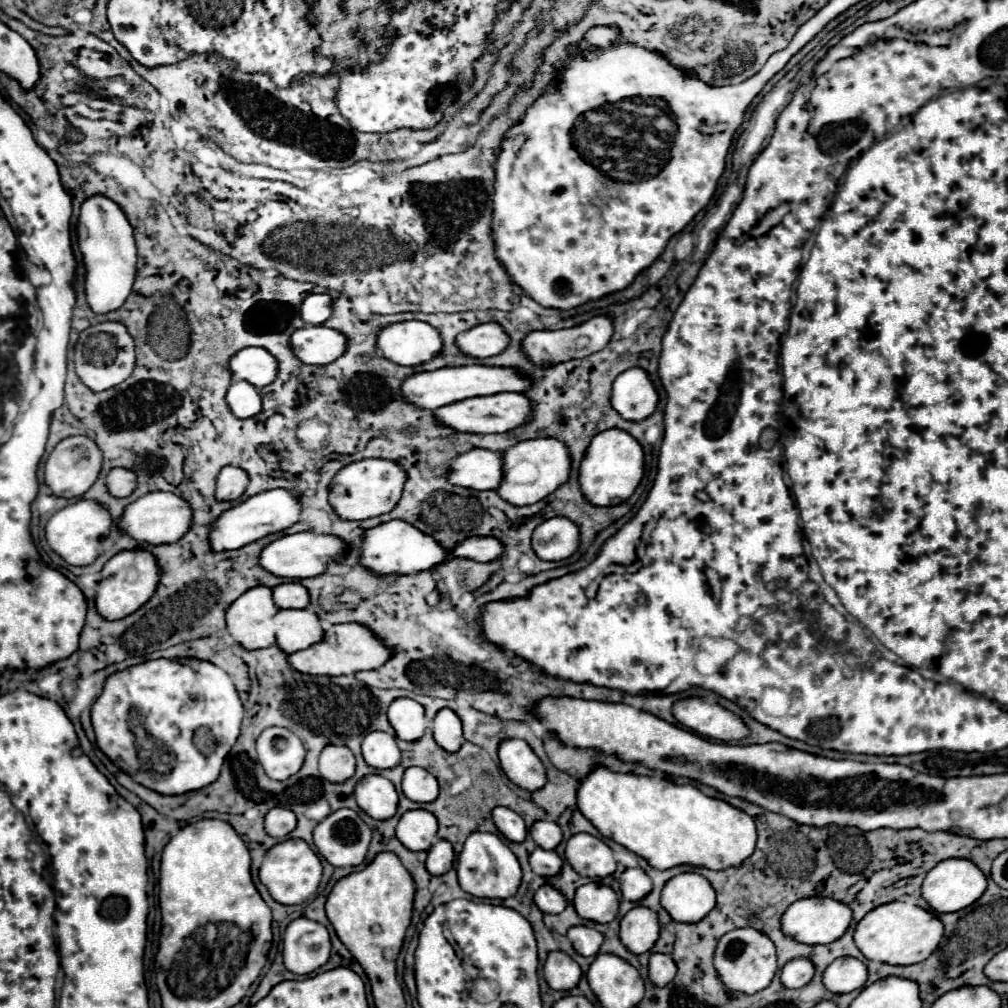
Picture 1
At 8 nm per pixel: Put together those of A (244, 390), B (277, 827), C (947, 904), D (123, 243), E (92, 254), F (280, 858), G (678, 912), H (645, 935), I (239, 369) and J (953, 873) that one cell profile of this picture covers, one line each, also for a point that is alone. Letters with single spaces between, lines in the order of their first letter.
A
B
C J
D E
F
G
H
I

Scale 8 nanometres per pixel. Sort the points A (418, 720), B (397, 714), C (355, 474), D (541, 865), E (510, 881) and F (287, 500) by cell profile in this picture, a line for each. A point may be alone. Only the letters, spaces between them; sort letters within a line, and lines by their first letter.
A B
C
D
E
F

